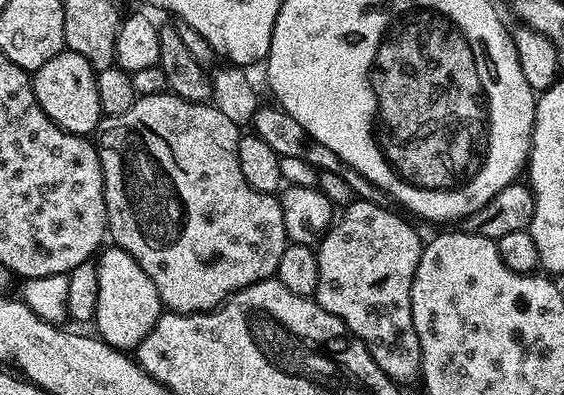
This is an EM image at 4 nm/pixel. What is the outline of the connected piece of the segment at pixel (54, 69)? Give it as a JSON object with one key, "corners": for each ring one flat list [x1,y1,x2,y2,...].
{"corners":[[63,48,48,64,33,71,34,95,44,112,57,126,68,134,90,136,99,129,104,117,100,108,100,92,96,92,98,75,76,52]]}

